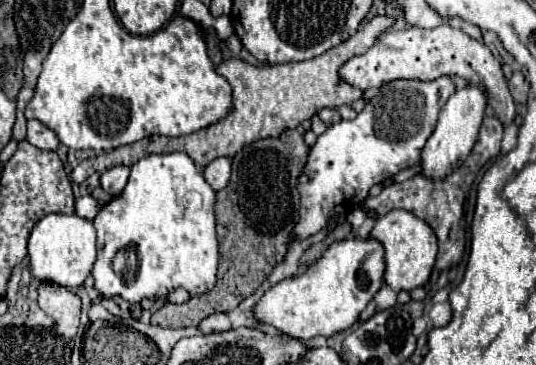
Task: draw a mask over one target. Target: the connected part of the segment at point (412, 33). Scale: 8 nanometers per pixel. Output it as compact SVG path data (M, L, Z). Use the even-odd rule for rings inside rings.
M439 25L435 29L421 29L421 27L407 27L401 31L385 31L379 35L375 45L371 45L363 55L349 59L339 69L339 79L345 83L359 87L365 97L369 97L381 85L387 85L397 79L419 79L419 81L433 81L443 75L459 75L467 79L471 85L481 87L487 91L487 101L493 107L497 119L503 127L511 125L515 119L515 103L509 93L507 81L501 71L501 63L493 57L489 47L481 45L479 41L471 39L463 31L451 25Z

